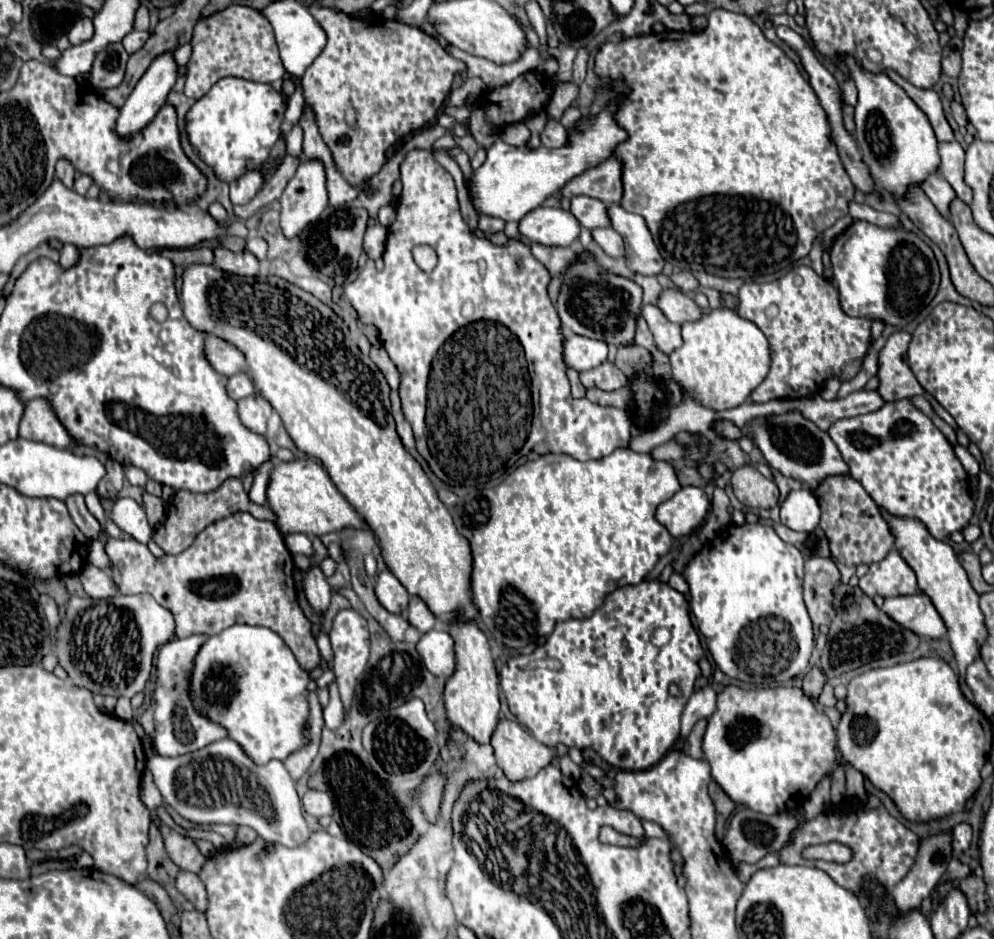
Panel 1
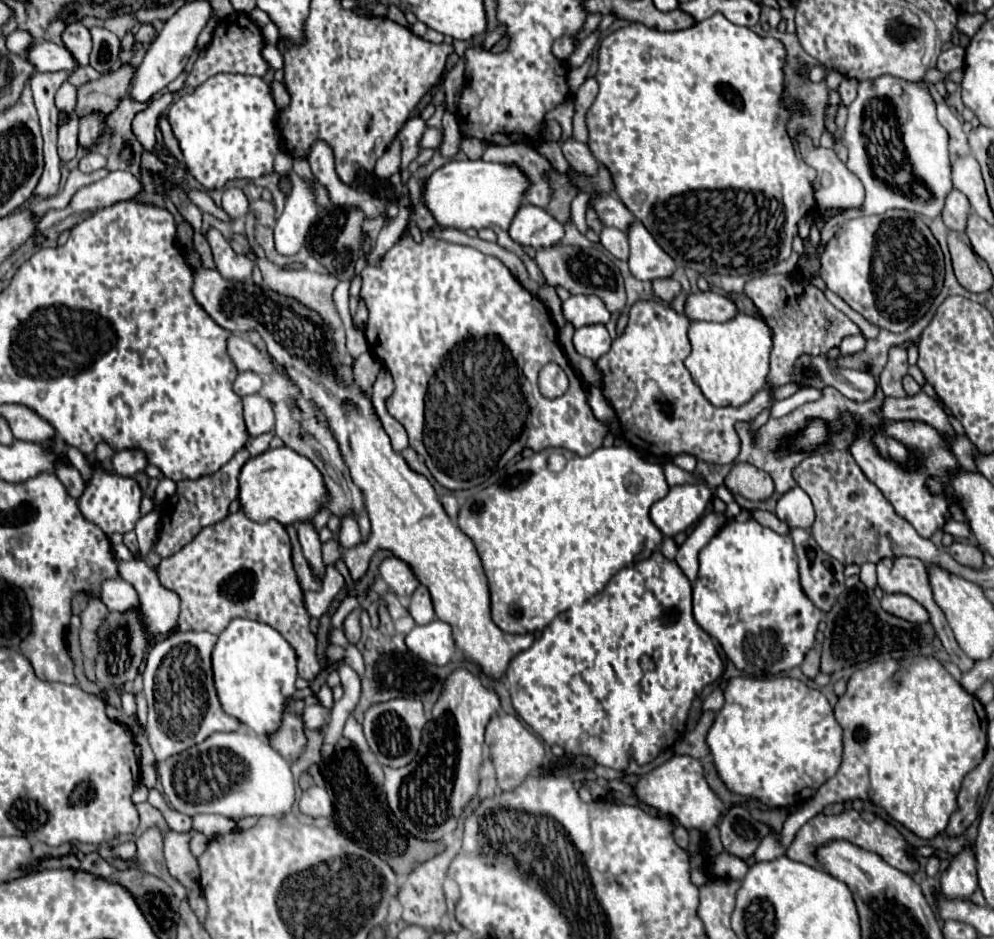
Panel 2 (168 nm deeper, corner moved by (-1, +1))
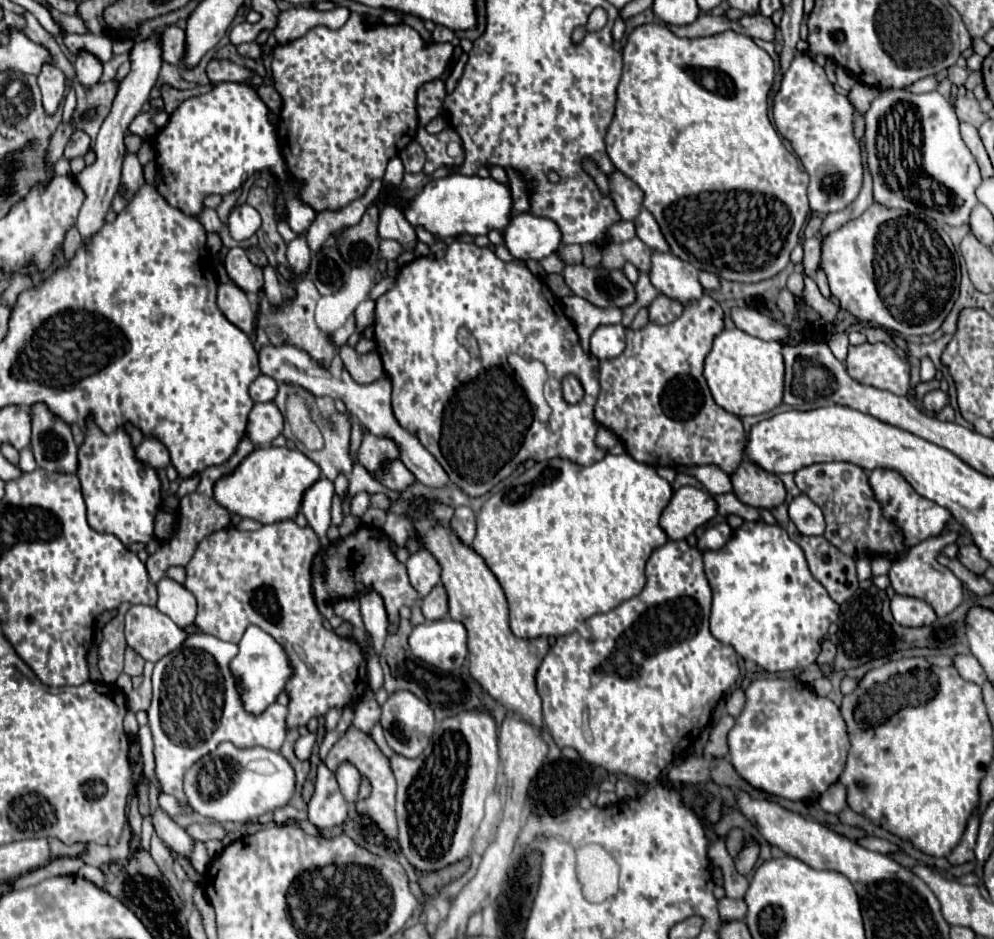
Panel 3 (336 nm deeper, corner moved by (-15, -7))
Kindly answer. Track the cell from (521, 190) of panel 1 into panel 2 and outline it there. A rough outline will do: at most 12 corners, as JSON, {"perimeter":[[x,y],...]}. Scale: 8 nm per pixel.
{"perimeter":[[451,160],[425,182],[439,226],[491,228],[541,282],[561,330],[555,290],[507,230],[529,180],[519,168]]}

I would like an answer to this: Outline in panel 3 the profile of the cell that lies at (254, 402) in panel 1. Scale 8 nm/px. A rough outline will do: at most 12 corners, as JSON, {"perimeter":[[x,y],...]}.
{"perimeter":[[273,402],[255,404],[247,436],[269,446],[283,432],[283,416]]}

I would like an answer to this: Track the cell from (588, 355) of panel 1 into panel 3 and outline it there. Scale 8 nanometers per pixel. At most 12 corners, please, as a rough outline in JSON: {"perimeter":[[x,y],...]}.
{"perimeter":[[621,324],[599,326],[591,336],[591,354],[603,362],[625,346]]}

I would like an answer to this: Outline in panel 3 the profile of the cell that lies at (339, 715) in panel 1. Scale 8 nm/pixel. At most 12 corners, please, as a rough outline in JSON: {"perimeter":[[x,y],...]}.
{"perimeter":[[309,732],[297,740],[299,760],[309,758],[317,734]]}

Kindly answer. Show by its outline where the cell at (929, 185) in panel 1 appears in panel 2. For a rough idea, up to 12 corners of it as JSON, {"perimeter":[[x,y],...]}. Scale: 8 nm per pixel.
{"perimeter":[[959,190],[947,196],[943,222],[965,232],[971,214],[969,200]]}

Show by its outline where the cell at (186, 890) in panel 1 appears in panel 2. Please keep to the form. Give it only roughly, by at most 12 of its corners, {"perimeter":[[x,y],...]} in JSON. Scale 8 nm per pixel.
{"perimeter":[[163,832],[169,874],[187,890],[199,888],[199,866],[189,832]]}

